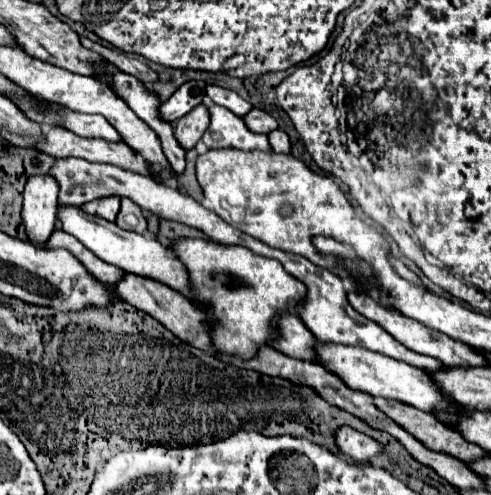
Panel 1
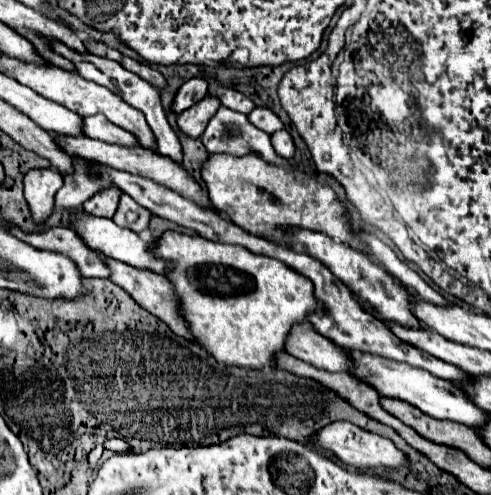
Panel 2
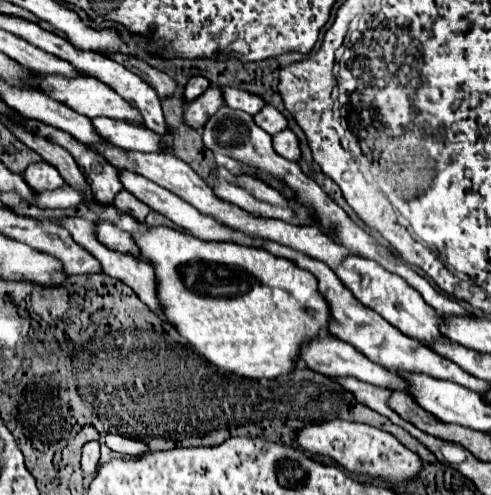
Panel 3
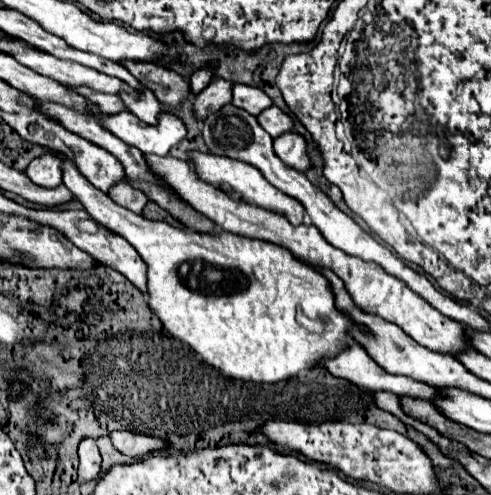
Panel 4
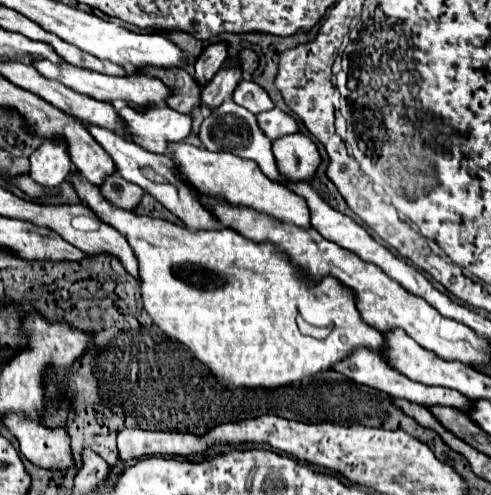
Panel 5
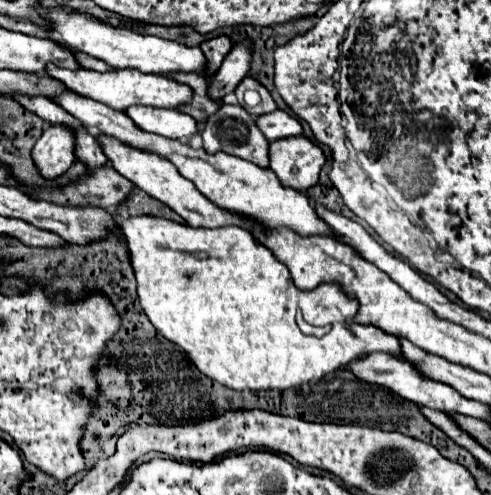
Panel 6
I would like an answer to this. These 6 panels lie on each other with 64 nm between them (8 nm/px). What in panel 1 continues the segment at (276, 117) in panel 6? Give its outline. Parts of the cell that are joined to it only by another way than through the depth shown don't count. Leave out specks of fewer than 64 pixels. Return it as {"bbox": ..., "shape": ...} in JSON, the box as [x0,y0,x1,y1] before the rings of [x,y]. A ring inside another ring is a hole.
{"bbox":[244,108,278,134],"shape":[[[252,108],[244,116],[244,122],[250,128],[250,132],[256,132],[256,134],[268,134],[274,128],[278,128],[278,122],[270,114],[266,114],[264,110],[258,110],[258,108]]]}

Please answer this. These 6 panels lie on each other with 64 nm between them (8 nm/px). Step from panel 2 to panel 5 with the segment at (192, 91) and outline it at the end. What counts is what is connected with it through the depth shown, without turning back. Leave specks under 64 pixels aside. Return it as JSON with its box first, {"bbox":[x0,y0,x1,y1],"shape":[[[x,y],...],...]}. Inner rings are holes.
{"bbox":[194,44,226,86],"shape":[[[226,44],[208,46],[194,64],[194,80],[200,86],[206,86],[212,80],[212,76],[220,70],[224,60],[226,60]]]}

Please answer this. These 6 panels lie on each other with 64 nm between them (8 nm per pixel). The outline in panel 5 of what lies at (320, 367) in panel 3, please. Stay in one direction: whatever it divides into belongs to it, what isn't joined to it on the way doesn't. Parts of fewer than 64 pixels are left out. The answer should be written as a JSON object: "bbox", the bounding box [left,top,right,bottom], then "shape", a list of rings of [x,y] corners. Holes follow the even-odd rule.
{"bbox":[334,348,470,410],"shape":[[[360,348],[360,352],[352,352],[352,356],[348,356],[348,360],[340,360],[340,364],[336,364],[334,370],[344,374],[346,378],[350,378],[356,384],[370,386],[374,390],[386,392],[386,394],[396,396],[396,398],[406,398],[406,400],[416,402],[416,404],[442,404],[442,406],[458,408],[458,410],[470,408],[470,400],[466,396],[462,396],[460,392],[450,390],[450,388],[442,388],[442,386],[428,386],[428,384],[414,382],[414,380],[406,378],[404,374],[396,372],[394,368],[390,368],[388,362],[378,352],[368,352],[368,348]]]}

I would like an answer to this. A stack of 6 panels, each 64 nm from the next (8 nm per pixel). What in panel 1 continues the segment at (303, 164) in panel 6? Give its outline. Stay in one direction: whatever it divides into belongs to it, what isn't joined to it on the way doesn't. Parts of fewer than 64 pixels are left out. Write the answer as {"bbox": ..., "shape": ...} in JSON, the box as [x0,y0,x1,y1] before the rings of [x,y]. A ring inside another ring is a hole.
{"bbox":[268,128,290,152],"shape":[[[276,128],[276,130],[272,130],[272,132],[268,134],[268,142],[270,142],[270,146],[272,146],[274,152],[290,152],[288,136],[286,136],[286,132],[280,130],[280,128]]]}

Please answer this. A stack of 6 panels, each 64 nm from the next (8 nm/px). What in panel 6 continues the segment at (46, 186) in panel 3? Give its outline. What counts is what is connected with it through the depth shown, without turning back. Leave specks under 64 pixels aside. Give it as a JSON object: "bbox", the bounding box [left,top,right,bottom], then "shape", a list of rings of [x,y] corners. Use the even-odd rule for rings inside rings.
{"bbox":[32,126,74,180],"shape":[[[48,126],[32,148],[32,160],[38,174],[56,180],[74,164],[74,132],[66,126]]]}

